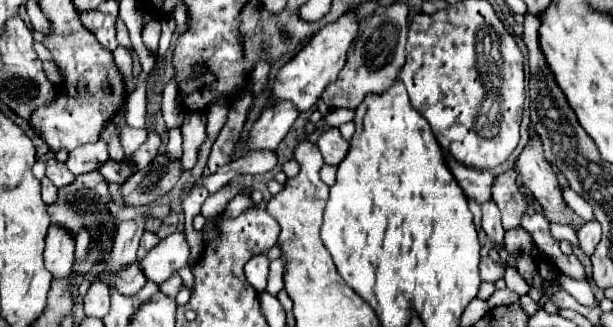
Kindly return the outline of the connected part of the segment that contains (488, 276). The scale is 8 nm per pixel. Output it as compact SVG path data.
M484 258L480 262L480 278L484 282L496 282L498 278L502 278L502 274L504 274L504 266L502 264L492 262L490 258Z

